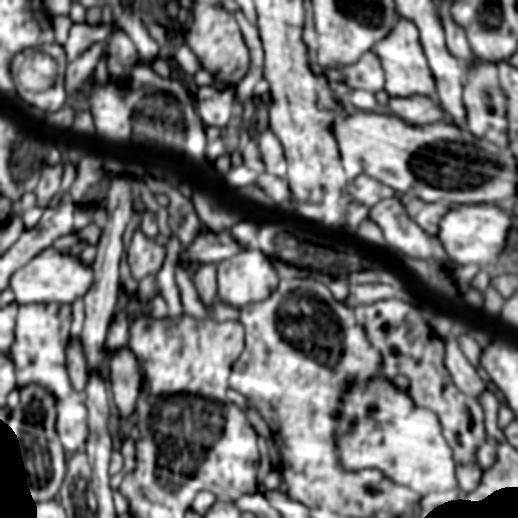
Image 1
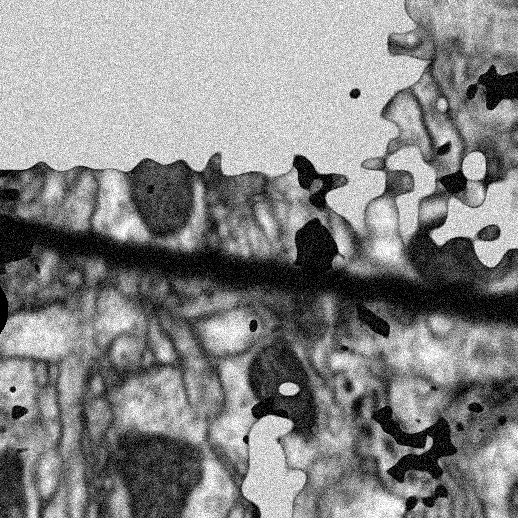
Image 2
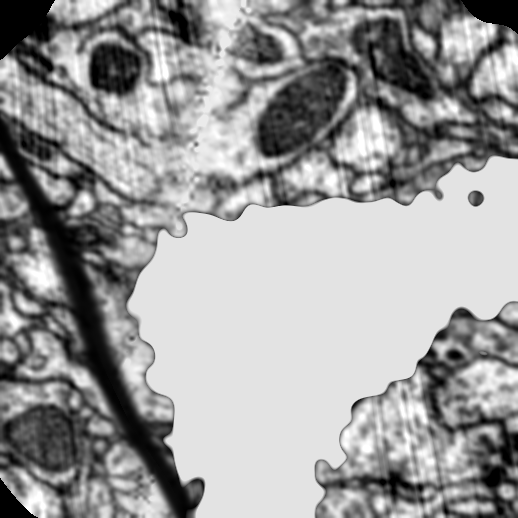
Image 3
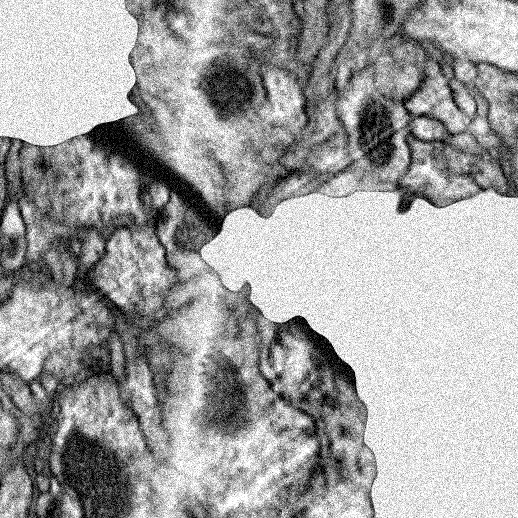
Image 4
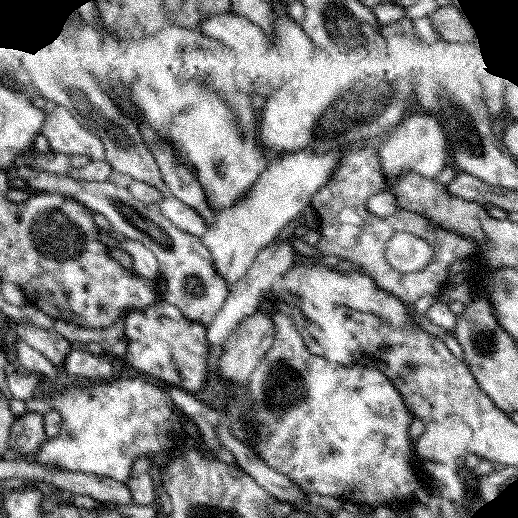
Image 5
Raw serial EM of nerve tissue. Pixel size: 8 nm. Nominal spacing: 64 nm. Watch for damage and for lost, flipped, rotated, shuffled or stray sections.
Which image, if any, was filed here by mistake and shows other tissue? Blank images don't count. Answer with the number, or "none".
none

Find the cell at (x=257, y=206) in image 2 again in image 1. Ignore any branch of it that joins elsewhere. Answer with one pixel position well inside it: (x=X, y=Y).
(x=273, y=158)

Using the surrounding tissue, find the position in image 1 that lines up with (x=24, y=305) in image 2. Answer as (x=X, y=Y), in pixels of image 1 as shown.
(x=46, y=248)

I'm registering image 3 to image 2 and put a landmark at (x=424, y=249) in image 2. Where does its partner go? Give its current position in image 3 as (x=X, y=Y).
(x=269, y=142)

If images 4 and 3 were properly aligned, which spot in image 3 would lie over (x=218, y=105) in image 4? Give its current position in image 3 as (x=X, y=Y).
(x=124, y=92)

